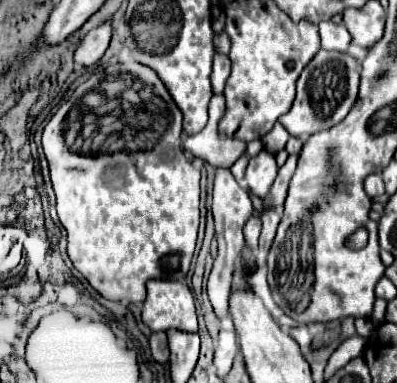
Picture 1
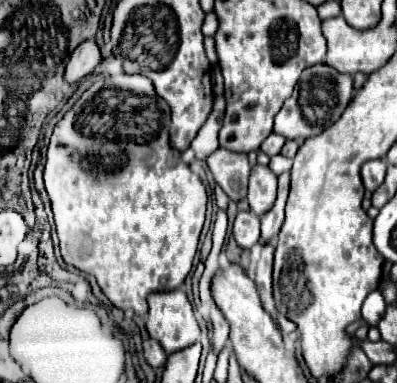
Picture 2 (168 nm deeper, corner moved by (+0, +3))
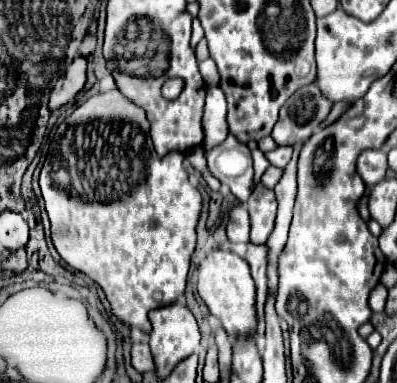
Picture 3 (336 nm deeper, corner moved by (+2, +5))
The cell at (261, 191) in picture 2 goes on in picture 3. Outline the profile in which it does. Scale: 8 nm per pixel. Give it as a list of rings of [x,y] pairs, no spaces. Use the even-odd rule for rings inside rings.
[[[258,182],[248,198],[248,212],[250,212],[250,242],[264,244],[274,228],[276,218],[276,194],[268,190],[262,182]]]

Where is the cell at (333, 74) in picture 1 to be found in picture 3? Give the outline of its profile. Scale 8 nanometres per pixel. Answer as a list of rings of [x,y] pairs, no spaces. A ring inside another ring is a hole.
[[[316,82],[298,88],[282,106],[280,120],[272,130],[272,138],[278,146],[306,142],[312,132],[328,118],[330,110],[332,104],[328,104]]]

